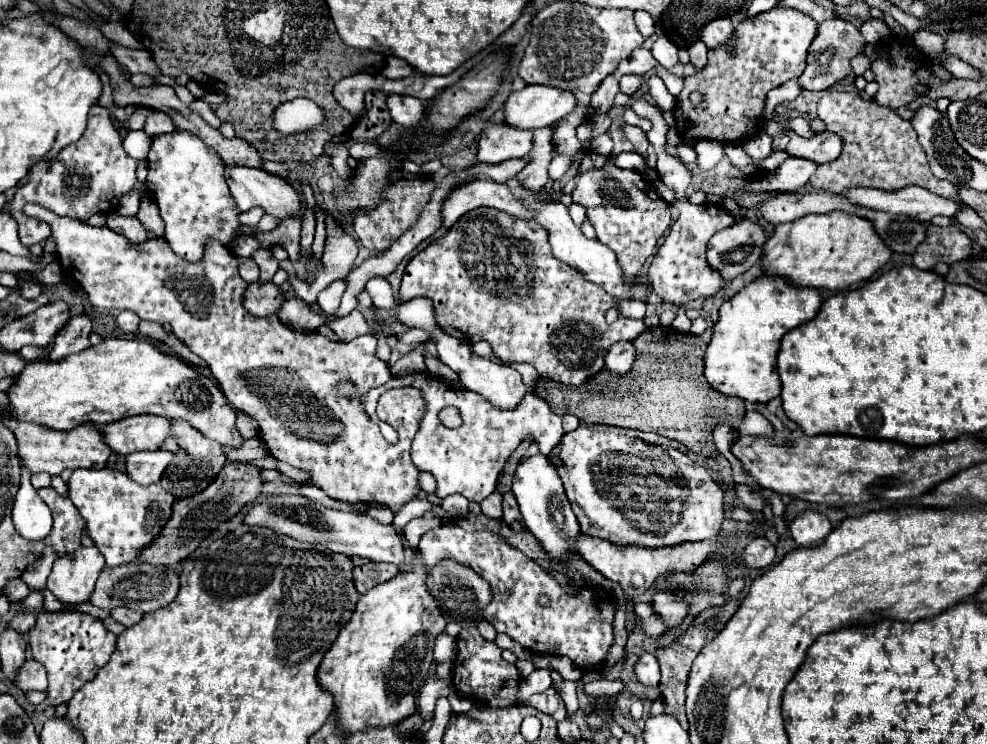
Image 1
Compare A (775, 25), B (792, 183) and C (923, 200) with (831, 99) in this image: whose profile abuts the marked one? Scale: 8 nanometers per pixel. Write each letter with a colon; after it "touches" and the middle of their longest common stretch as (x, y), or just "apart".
A: apart
B: touches (814, 173)
C: touches (903, 186)

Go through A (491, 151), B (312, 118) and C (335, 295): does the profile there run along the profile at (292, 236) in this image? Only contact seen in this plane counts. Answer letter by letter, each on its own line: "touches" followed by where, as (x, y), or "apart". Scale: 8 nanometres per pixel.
A: apart
B: apart
C: apart

